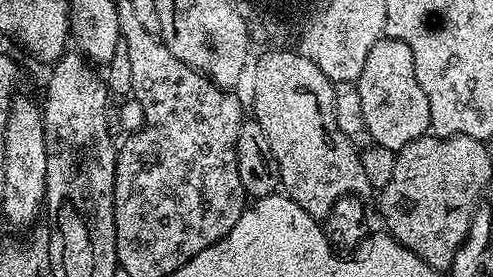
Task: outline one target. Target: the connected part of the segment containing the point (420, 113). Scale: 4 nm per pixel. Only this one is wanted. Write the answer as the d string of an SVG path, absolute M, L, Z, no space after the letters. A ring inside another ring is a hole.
M389 36L379 38L368 52L368 60L364 60L356 85L366 127L377 145L397 152L430 130L428 96L424 96L424 88L416 80L416 64L408 44Z

